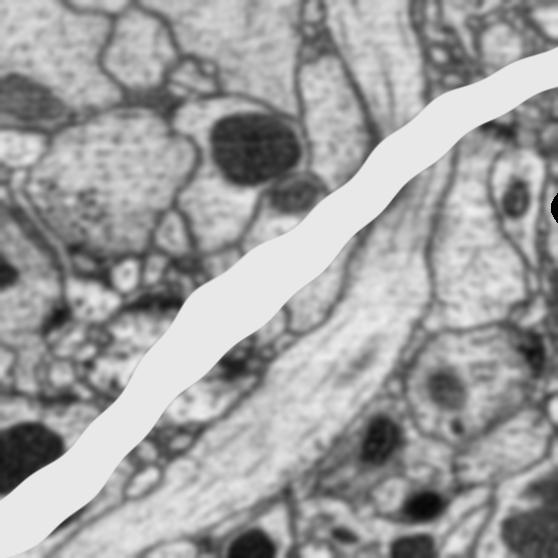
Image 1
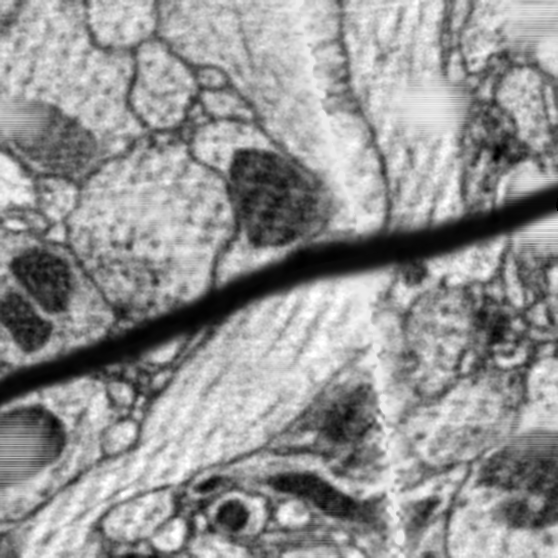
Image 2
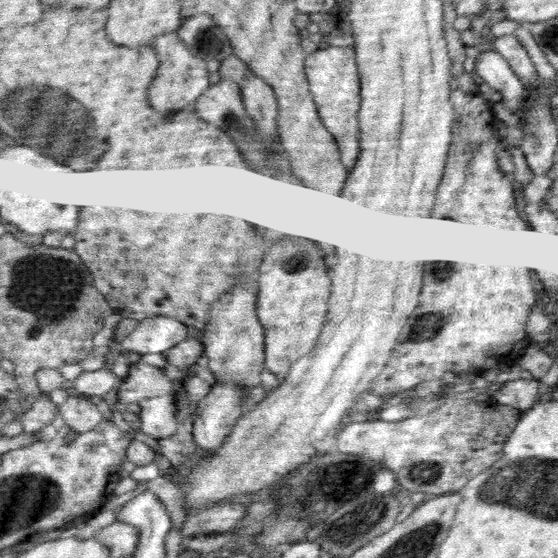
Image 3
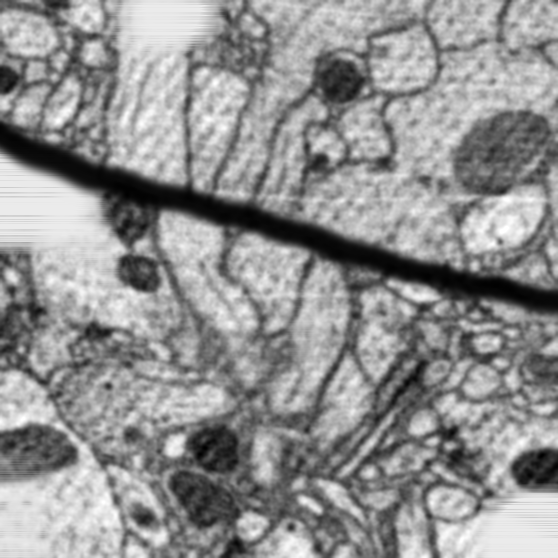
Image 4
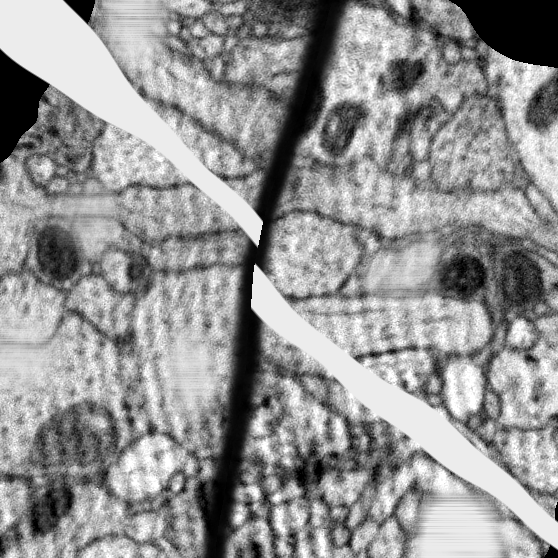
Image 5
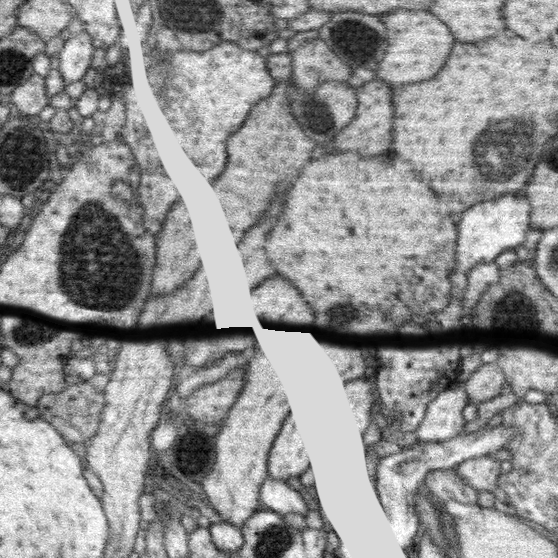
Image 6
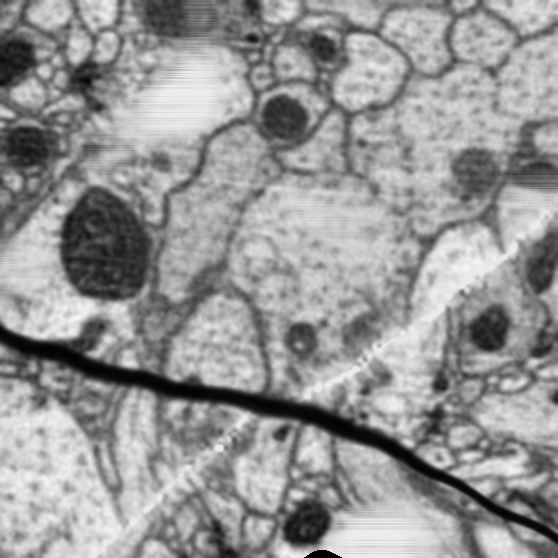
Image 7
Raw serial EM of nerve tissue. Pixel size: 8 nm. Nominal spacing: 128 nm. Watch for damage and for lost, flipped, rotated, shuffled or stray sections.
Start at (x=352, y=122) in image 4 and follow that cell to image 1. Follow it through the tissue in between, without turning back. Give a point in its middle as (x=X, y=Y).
(x=138, y=60)

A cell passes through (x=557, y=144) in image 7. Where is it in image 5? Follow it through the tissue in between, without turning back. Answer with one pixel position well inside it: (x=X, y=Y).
(x=4, y=502)

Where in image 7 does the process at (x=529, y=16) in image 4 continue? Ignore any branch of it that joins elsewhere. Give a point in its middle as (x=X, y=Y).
(x=477, y=37)

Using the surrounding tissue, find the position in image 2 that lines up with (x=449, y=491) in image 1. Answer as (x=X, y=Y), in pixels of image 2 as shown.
(x=430, y=467)

